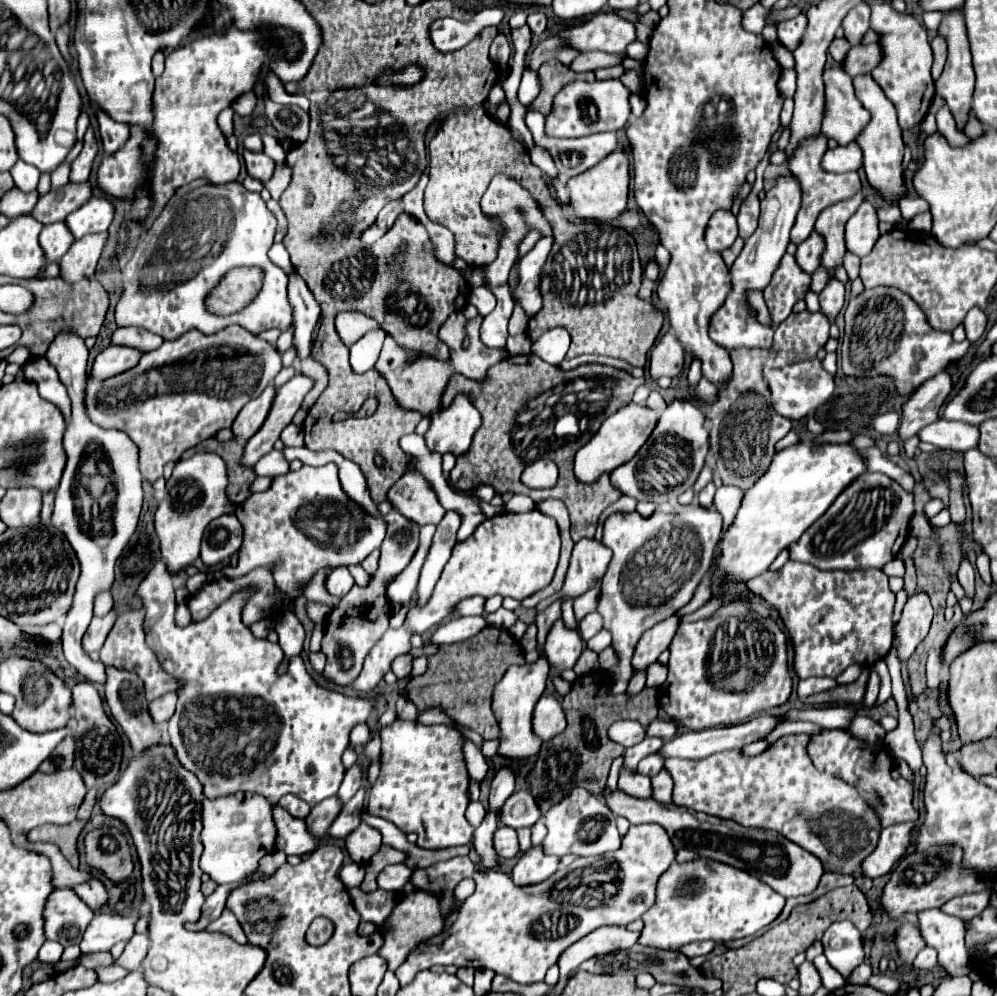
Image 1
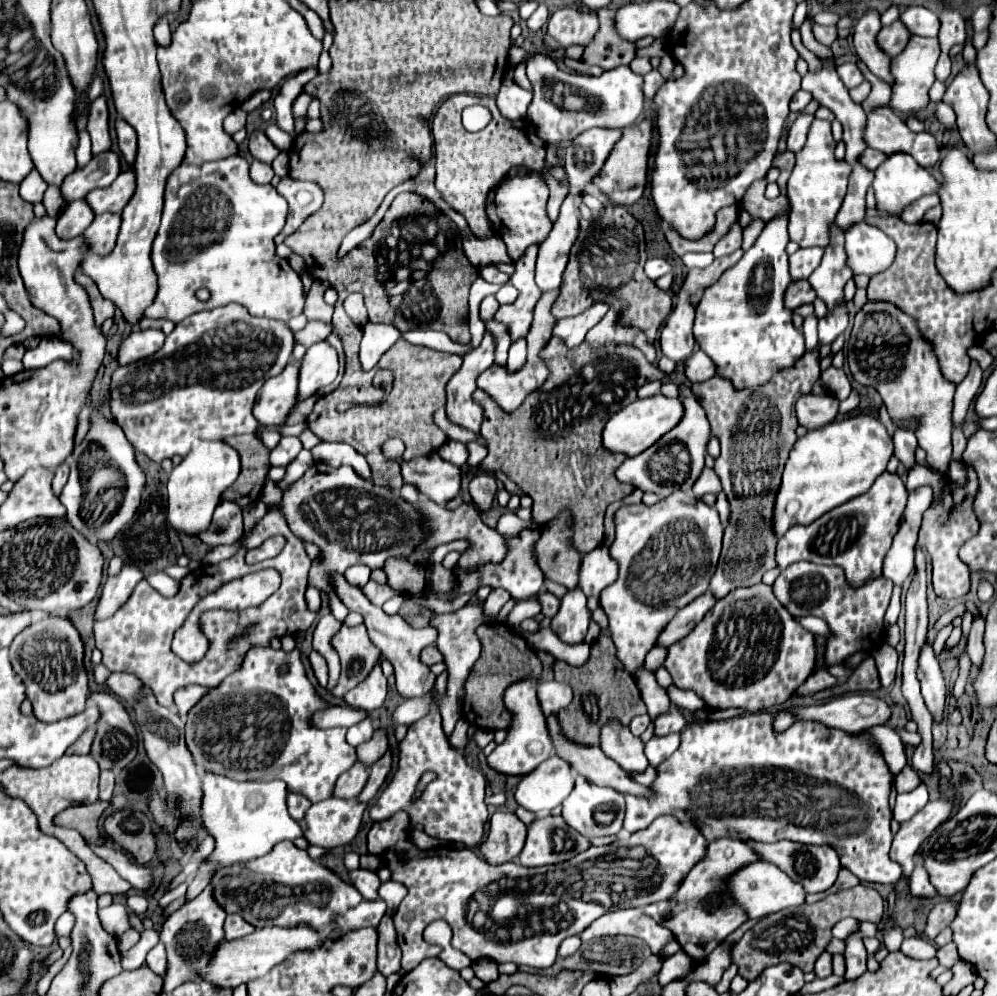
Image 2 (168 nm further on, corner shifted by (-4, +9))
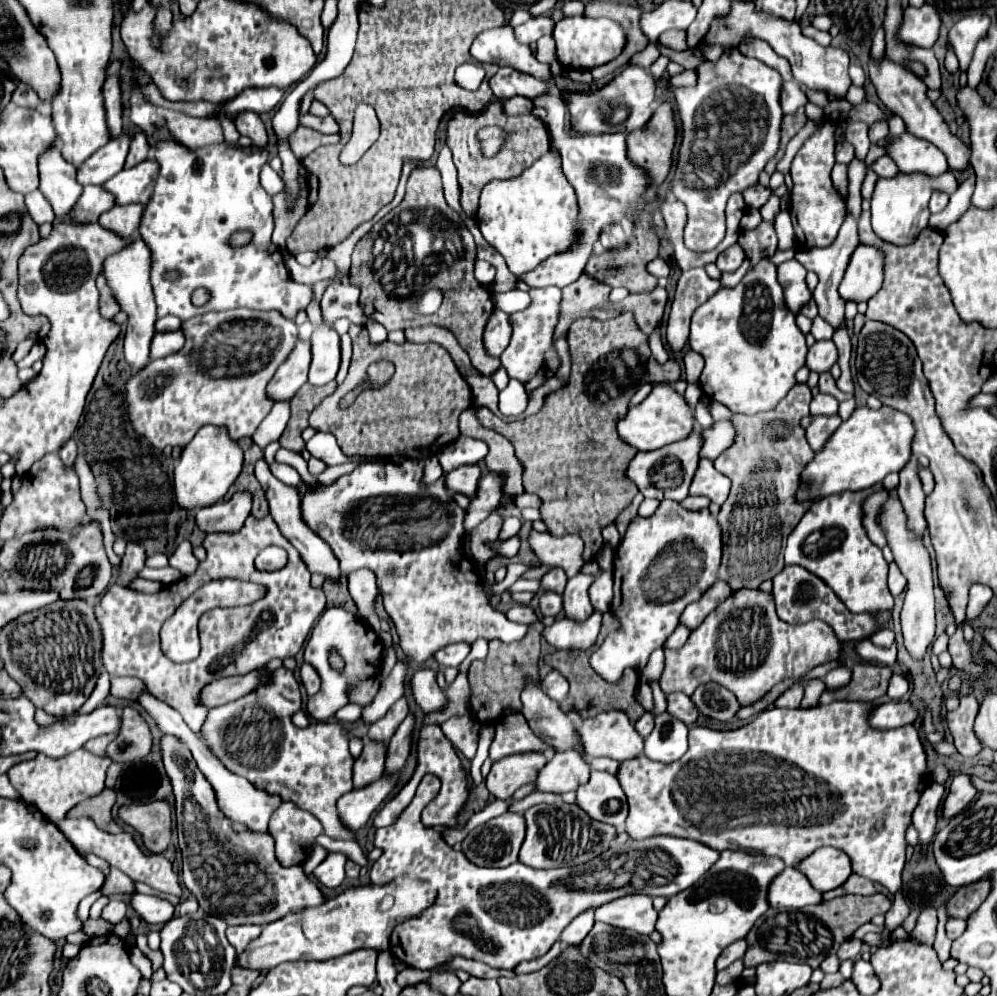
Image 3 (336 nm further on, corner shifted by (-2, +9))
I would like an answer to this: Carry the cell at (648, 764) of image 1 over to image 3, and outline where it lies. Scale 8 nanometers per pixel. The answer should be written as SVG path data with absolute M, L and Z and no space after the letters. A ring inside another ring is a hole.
M667 712L655 718L653 732L645 738L645 756L655 762L675 762L687 752L687 726Z

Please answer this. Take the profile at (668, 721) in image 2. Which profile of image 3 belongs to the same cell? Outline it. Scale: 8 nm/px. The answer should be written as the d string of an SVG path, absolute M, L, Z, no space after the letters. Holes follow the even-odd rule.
M681 692L667 694L667 712L687 726L693 726L697 716L699 716L699 710L693 706L691 698L681 694Z

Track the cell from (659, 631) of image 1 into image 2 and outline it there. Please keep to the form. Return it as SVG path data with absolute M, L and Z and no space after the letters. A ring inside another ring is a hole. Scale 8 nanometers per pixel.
M707 590L705 594L701 594L699 598L695 598L695 602L687 604L685 608L681 608L675 618L665 626L665 630L661 632L659 636L659 642L661 646L671 646L675 642L679 642L681 638L685 638L695 626L699 620L703 620L703 616L715 606L715 598L713 594Z

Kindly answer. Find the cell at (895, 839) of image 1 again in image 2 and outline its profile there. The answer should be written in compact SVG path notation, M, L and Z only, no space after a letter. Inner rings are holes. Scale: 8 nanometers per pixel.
M939 798L935 802L929 802L923 810L919 810L909 822L903 822L899 832L893 838L891 846L891 858L903 866L903 876L909 878L915 864L915 854L921 846L921 842L945 820L951 818L953 812L953 800L951 798Z

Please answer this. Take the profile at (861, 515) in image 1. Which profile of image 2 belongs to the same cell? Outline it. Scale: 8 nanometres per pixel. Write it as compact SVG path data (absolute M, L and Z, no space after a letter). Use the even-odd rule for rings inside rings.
M883 472L871 490L843 506L831 510L831 514L823 514L811 522L811 526L793 526L777 544L777 564L779 568L787 568L793 562L807 560L825 566L843 568L847 582L855 588L865 586L867 582L881 576L881 564L885 554L891 548L893 536L899 530L899 522L905 510L907 490L897 474Z

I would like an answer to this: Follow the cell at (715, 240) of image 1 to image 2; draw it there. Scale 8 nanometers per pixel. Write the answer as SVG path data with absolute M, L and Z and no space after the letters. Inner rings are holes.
M733 224L731 230L729 230L729 234L717 242L713 254L715 254L715 258L723 258L723 256L733 254L739 248L741 248L741 226Z

